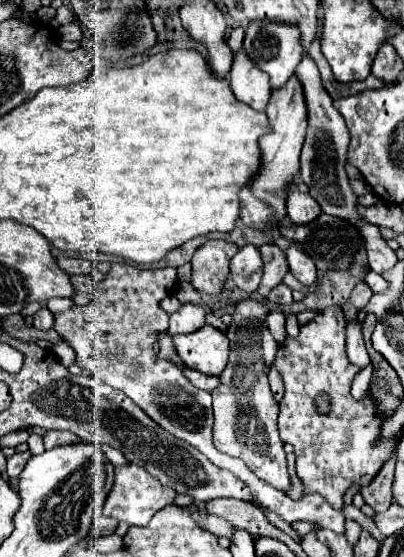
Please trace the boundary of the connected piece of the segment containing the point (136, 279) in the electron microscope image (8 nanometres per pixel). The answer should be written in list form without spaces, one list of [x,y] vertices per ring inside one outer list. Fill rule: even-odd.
[[[113,263],[105,279],[97,285],[95,299],[85,307],[71,307],[63,313],[55,313],[53,329],[67,339],[73,347],[77,359],[75,363],[83,367],[89,375],[99,377],[103,383],[123,391],[131,401],[135,401],[157,425],[161,425],[171,435],[191,443],[199,449],[211,463],[233,471],[243,479],[257,501],[271,511],[277,511],[285,521],[293,523],[299,519],[313,521],[321,527],[335,531],[345,529],[347,517],[341,509],[333,509],[321,495],[311,493],[299,501],[291,501],[283,491],[277,491],[269,483],[255,477],[241,459],[219,453],[211,441],[213,409],[211,395],[197,389],[183,371],[165,359],[159,359],[157,335],[165,333],[169,327],[169,315],[159,309],[159,301],[169,295],[177,283],[177,271],[173,267],[163,269],[141,269],[129,263]]]

